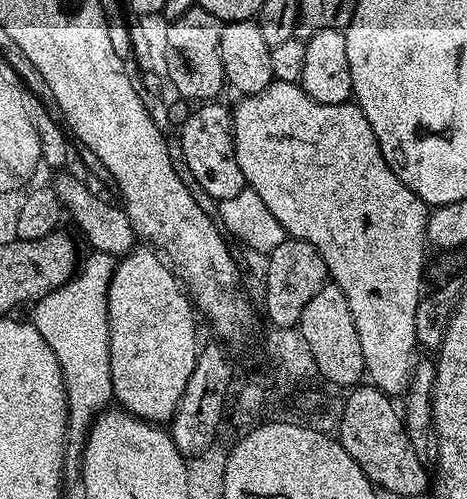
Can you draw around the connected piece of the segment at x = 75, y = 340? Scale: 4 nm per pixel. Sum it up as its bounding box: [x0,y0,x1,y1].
[31,253,117,470]

